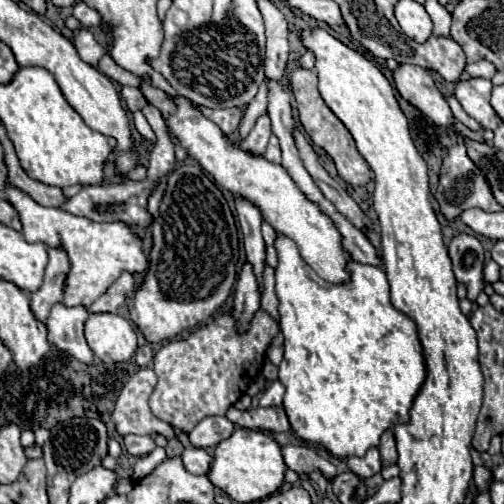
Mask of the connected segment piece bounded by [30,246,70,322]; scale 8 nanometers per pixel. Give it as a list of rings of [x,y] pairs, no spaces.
[[[48,246],[48,256],[50,256],[50,262],[46,266],[44,284],[38,292],[34,292],[30,296],[32,312],[42,322],[46,322],[46,318],[50,316],[50,308],[62,300],[62,294],[66,288],[64,286],[66,274],[70,272],[70,260],[68,260],[68,254],[62,246],[56,246],[56,248]]]

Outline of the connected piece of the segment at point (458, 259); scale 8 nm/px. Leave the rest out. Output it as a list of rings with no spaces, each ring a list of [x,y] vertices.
[[[458,234],[448,246],[448,254],[454,266],[454,276],[458,282],[468,286],[468,298],[474,302],[478,292],[484,288],[482,266],[484,266],[484,248],[472,234]]]

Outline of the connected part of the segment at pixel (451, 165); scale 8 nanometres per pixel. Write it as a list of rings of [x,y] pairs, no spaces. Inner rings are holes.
[[[458,142],[456,146],[452,146],[446,158],[442,160],[440,178],[438,178],[436,190],[432,190],[432,196],[438,202],[438,210],[448,220],[458,218],[462,210],[468,210],[468,208],[480,208],[486,212],[502,212],[502,206],[496,202],[490,186],[486,186],[486,178],[482,178],[482,170],[478,170],[478,166],[474,166],[474,162],[470,160],[464,142]]]

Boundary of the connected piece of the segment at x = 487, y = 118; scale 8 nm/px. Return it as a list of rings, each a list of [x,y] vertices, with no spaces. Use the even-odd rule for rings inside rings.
[[[470,78],[468,82],[458,82],[458,102],[462,104],[464,112],[480,122],[484,130],[496,130],[502,120],[490,106],[490,90],[492,82],[484,78]]]

